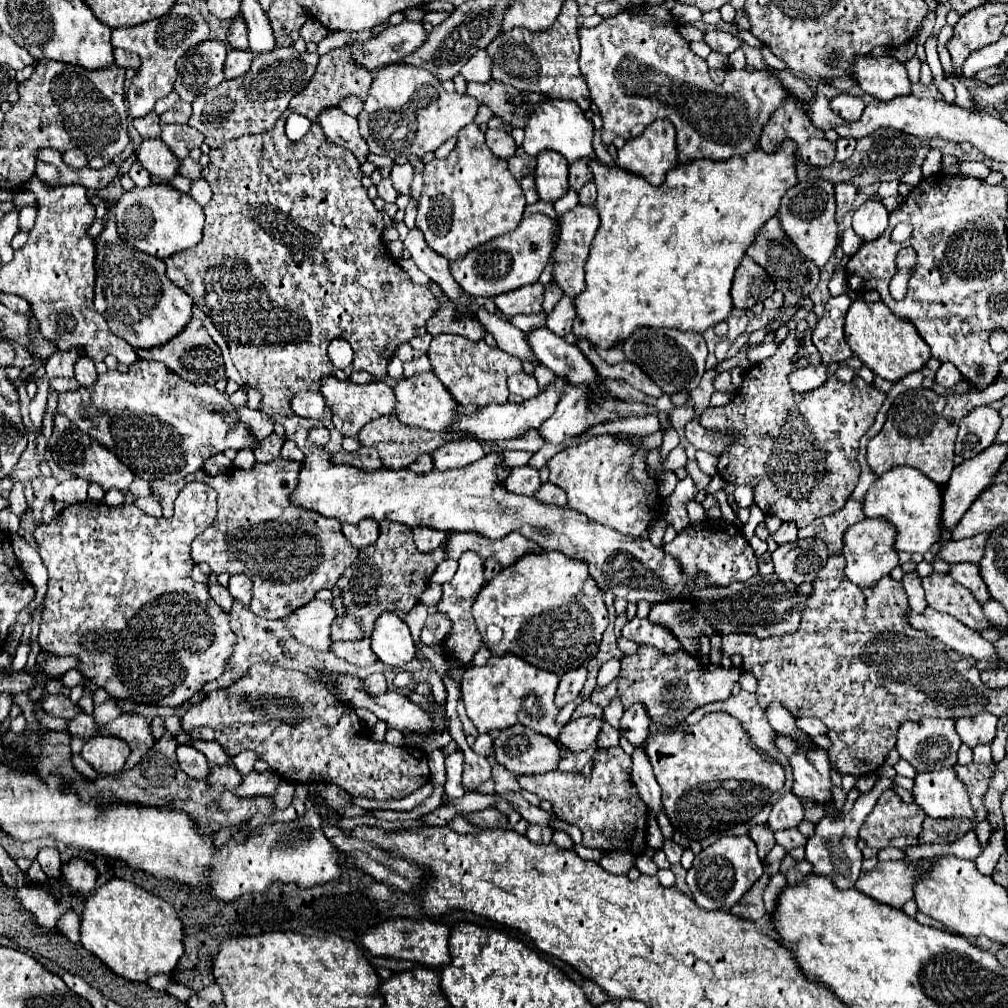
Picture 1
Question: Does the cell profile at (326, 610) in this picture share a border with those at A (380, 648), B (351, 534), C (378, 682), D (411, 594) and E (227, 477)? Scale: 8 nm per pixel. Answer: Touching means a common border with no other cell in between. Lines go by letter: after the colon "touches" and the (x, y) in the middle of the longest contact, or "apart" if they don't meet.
A: apart
B: apart
C: apart
D: touches (330, 629)
E: touches (297, 607)

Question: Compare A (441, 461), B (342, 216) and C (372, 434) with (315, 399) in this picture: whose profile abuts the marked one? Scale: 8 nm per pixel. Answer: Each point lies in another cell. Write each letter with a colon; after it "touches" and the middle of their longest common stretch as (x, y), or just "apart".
A: apart
B: touches (298, 394)
C: apart

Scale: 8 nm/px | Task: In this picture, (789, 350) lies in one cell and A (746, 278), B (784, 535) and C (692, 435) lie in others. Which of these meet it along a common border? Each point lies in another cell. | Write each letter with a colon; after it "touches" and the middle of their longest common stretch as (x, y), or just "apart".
A: apart
B: touches (792, 522)
C: touches (728, 450)

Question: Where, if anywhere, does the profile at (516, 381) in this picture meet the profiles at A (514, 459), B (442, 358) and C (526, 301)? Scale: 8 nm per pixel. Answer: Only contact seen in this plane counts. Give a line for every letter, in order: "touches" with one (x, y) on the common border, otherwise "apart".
A: apart
B: touches (509, 377)
C: apart

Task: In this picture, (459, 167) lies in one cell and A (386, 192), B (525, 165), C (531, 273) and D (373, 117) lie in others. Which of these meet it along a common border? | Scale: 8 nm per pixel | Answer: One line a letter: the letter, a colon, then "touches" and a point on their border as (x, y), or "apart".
A: apart
B: touches (517, 181)
C: touches (488, 240)
D: touches (463, 126)

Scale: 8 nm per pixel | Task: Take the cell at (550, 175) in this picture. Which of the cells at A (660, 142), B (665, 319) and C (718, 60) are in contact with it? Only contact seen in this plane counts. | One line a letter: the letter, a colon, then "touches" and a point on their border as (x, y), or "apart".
A: apart
B: touches (554, 151)
C: apart

